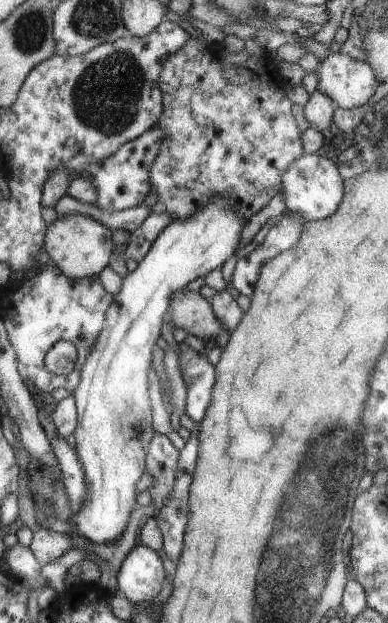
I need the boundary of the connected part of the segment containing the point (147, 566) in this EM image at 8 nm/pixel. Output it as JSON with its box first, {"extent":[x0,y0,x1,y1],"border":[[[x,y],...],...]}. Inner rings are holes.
{"extent":[116,543,165,605],"border":[[[139,543],[123,560],[116,577],[116,587],[133,604],[149,605],[161,593],[165,577],[165,563],[159,553]]]}

